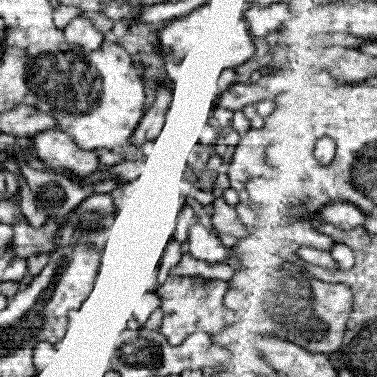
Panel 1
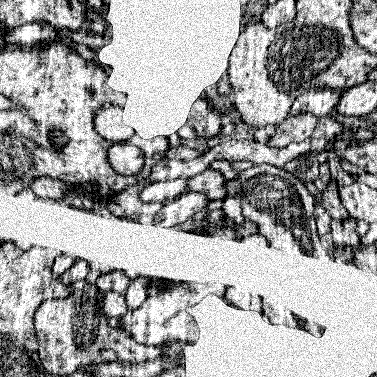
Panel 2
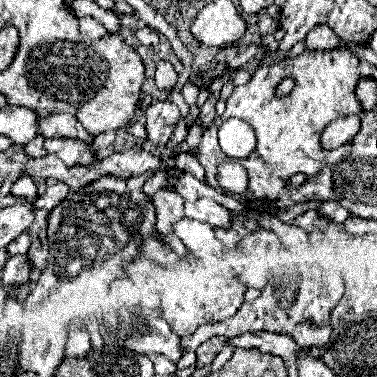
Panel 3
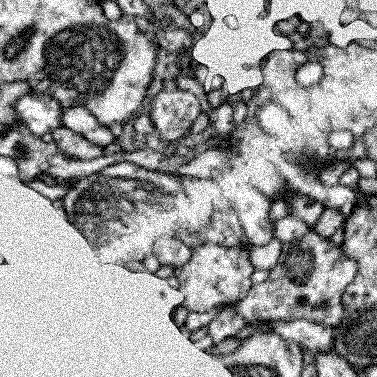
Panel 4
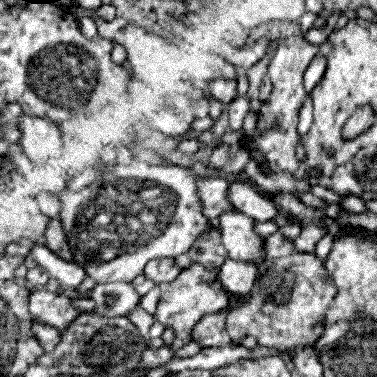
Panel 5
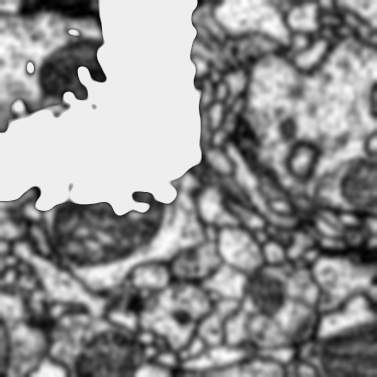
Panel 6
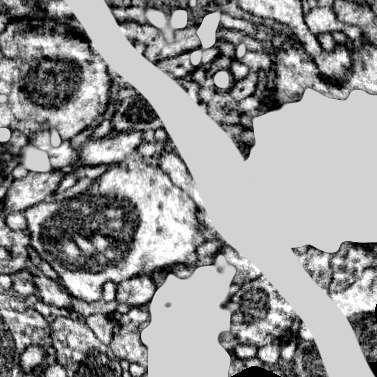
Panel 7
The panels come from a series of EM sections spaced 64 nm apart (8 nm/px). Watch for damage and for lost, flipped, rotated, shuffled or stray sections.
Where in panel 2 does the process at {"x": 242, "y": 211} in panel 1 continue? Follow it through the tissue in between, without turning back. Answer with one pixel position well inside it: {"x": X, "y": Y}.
{"x": 126, "y": 205}

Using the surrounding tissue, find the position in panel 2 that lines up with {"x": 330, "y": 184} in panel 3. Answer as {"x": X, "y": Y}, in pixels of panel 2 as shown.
{"x": 31, "y": 158}

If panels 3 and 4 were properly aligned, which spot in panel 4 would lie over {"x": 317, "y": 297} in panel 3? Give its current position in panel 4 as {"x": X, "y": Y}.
{"x": 332, "y": 280}

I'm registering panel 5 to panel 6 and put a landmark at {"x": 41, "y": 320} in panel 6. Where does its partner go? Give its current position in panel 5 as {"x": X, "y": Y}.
{"x": 52, "y": 310}

